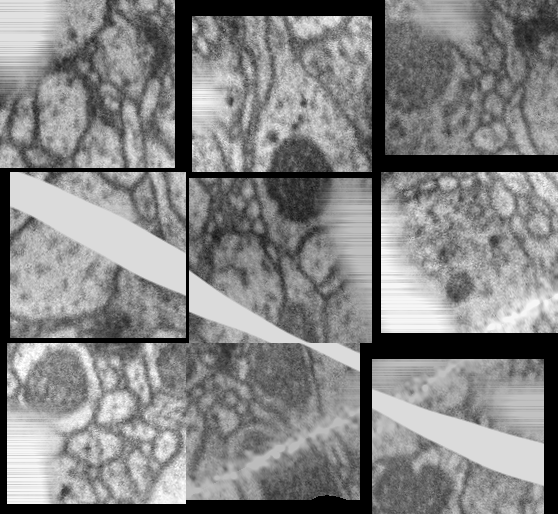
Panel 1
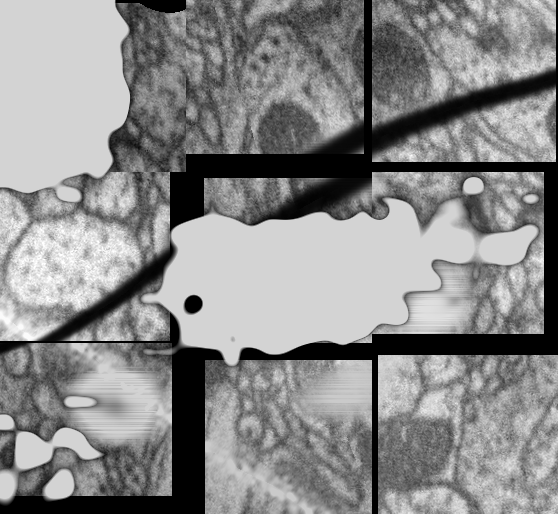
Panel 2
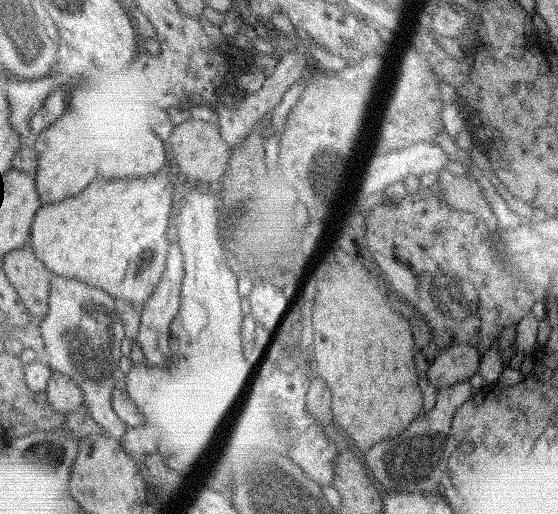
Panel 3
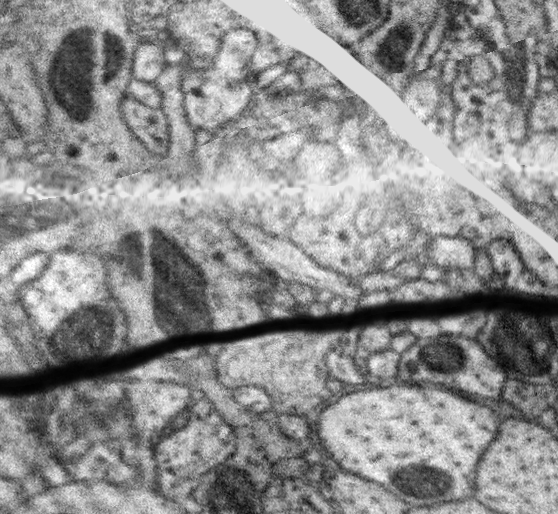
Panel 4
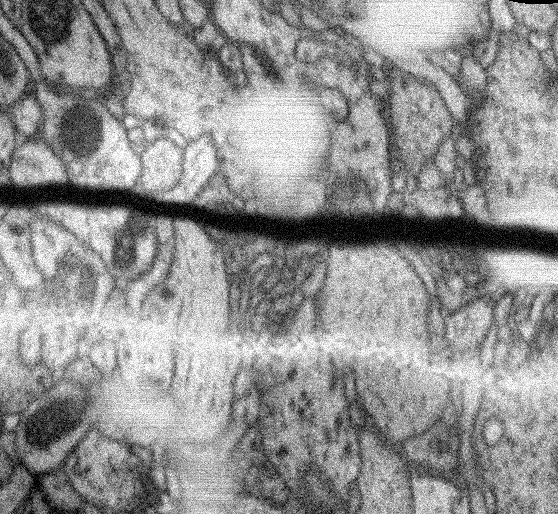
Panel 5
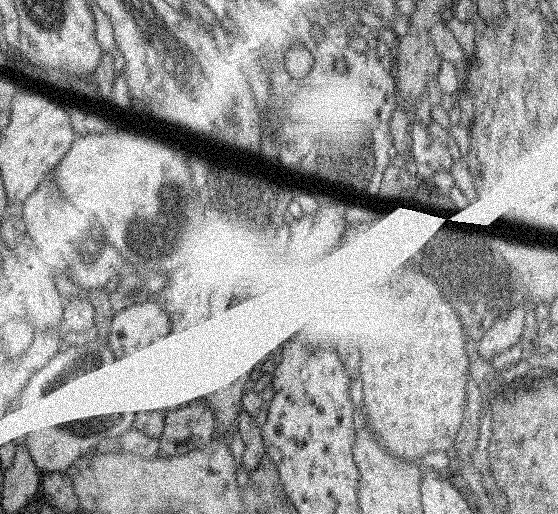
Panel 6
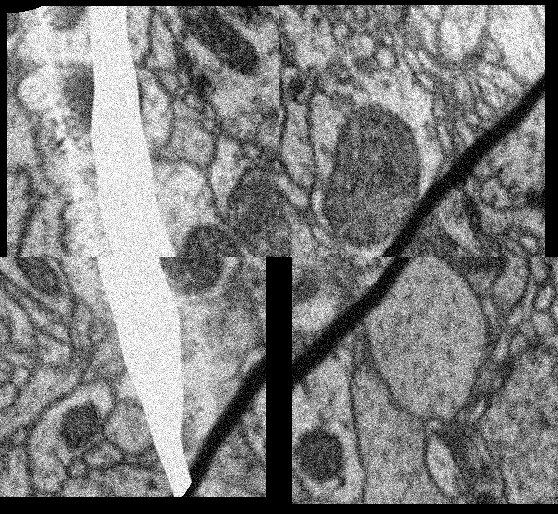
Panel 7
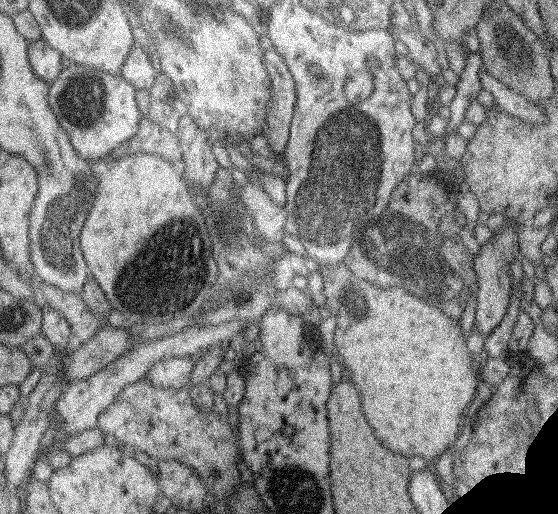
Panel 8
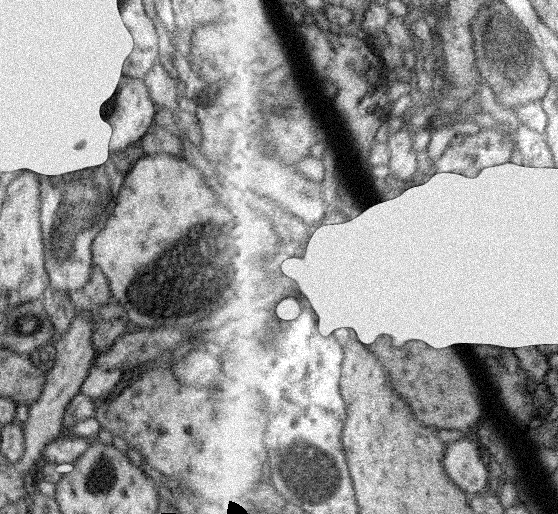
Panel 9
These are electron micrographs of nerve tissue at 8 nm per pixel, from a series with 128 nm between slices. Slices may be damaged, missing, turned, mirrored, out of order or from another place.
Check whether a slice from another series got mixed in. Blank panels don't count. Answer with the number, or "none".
4

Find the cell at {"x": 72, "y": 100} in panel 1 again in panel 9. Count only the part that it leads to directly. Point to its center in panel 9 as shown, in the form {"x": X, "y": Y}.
{"x": 11, "y": 251}

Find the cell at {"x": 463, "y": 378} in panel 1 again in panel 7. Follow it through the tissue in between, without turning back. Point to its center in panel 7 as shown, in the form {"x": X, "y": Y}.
{"x": 509, "y": 288}

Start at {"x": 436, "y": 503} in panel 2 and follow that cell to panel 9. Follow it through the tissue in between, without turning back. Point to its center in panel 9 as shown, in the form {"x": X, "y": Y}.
{"x": 466, "y": 466}

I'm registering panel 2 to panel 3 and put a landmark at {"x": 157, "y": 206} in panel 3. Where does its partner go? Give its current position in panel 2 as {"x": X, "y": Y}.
{"x": 137, "y": 233}

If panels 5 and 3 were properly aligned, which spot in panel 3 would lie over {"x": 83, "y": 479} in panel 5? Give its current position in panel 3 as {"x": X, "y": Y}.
{"x": 96, "y": 501}

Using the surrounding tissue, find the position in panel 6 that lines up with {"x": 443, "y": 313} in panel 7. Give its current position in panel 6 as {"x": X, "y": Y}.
{"x": 437, "y": 347}

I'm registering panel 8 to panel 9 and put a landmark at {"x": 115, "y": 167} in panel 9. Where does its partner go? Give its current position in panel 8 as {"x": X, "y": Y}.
{"x": 98, "y": 164}

